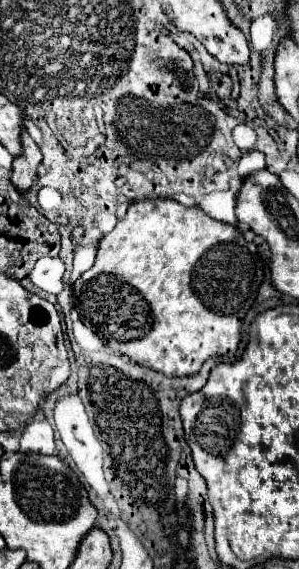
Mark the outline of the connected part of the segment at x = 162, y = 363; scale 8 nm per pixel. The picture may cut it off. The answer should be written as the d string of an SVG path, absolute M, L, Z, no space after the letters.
M152 199L152 201L134 201L128 207L126 215L118 219L114 231L110 231L108 235L104 235L100 239L96 263L74 281L72 291L76 295L74 307L80 313L80 321L86 323L86 327L90 327L110 349L130 357L132 361L136 361L142 367L166 373L170 377L186 377L186 375L198 373L202 363L210 357L234 355L236 353L238 343L240 343L240 323L242 323L246 311L252 307L252 303L256 299L262 277L264 277L264 267L262 267L260 257L258 257L256 245L244 241L244 237L238 229L234 229L232 225L220 223L220 221L212 221L198 207L184 207L182 203L178 203L174 199Z

